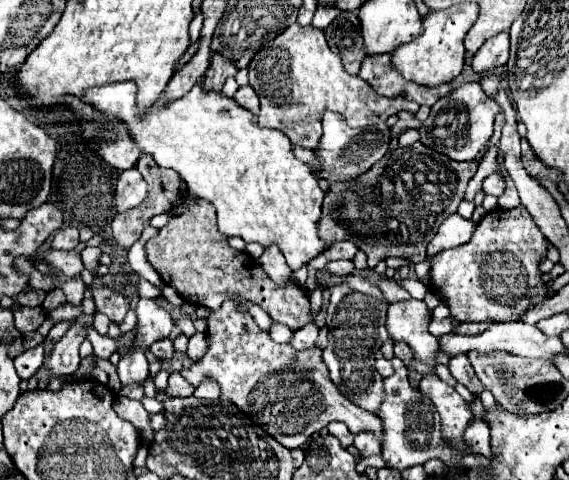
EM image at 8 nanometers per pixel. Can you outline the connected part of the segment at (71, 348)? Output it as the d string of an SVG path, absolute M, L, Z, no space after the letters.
M83 314L81 320L75 320L75 324L65 332L65 336L55 344L51 356L45 360L45 366L35 374L37 380L51 372L59 372L63 376L73 374L79 368L79 344L87 338L87 326L93 326L95 316Z

